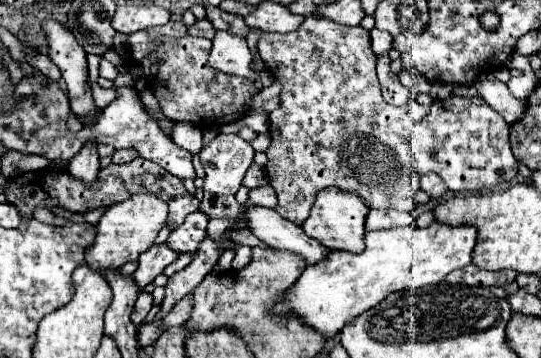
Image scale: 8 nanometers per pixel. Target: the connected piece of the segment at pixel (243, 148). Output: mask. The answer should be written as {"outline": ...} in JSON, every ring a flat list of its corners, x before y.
{"outline":[[217,135,203,151,201,151,201,163,205,167,205,185,203,185,203,199,199,207,203,213,207,213,211,219,215,217,229,217,237,219,241,213,241,205,235,201,235,193,241,187,241,181,253,163,253,147,241,139,239,135]]}

